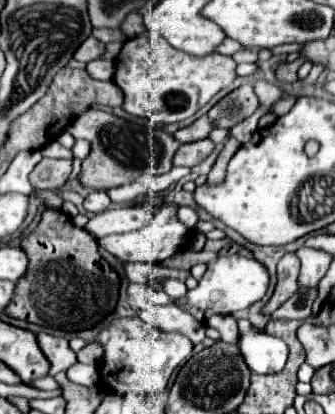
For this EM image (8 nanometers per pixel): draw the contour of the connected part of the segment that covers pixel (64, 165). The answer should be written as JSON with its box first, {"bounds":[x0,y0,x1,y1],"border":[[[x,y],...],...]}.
{"bounds":[29,159,73,189],"border":[[[41,159],[29,177],[35,189],[55,189],[67,183],[73,169],[73,159]]]}

